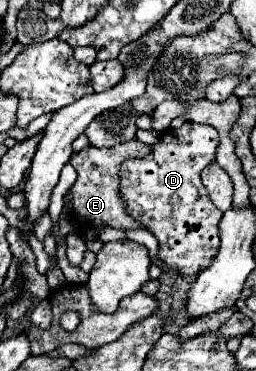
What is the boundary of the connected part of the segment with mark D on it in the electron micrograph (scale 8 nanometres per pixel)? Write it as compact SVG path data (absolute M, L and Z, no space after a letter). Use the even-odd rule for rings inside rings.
M187 121L179 129L163 131L159 141L151 147L149 157L135 157L131 161L121 163L121 197L125 201L127 213L147 227L159 241L157 259L161 259L165 265L175 269L179 275L193 277L201 269L209 267L209 261L213 261L213 253L219 245L219 219L221 211L209 201L209 195L201 183L201 171L215 161L215 151L219 145L217 131L209 125Z

